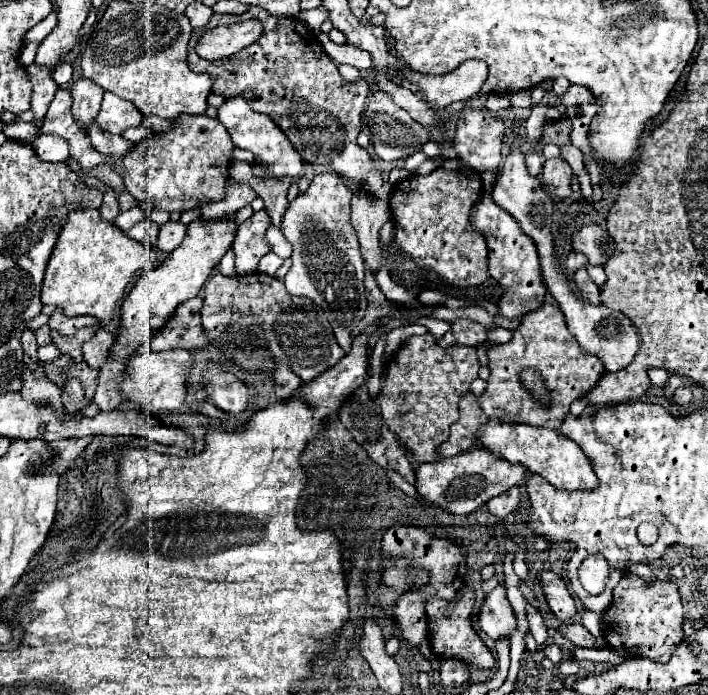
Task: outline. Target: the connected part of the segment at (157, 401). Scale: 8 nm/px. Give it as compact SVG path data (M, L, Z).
M180 348L164 350L164 352L148 350L144 354L134 356L130 362L132 362L132 368L120 384L122 392L126 394L126 398L130 402L138 402L142 408L146 408L154 414L182 406L182 402L186 398L186 388L188 388L188 374L194 364L194 358L188 350L180 350Z

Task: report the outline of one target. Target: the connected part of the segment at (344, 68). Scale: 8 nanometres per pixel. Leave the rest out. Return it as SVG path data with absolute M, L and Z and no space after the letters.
M338 64L338 70L347 83L355 83L361 78L360 71L353 66Z

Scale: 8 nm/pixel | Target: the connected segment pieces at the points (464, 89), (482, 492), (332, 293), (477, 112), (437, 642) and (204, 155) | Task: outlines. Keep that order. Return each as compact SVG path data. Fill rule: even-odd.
M466 60L456 70L444 75L424 75L406 68L406 78L420 86L426 100L434 108L442 110L454 102L480 98L484 80L488 78L488 66L482 60Z
M472 450L452 458L440 458L438 462L414 464L416 472L416 492L420 502L442 508L448 514L472 514L490 498L502 494L510 486L516 486L524 476L526 468L520 464L510 464L504 458L494 456L488 450Z
M324 174L314 178L310 188L296 196L296 202L288 206L282 220L282 232L294 246L292 268L284 278L286 288L292 296L306 296L326 310L336 340L344 350L350 350L352 332L366 312L364 262L350 222L350 198L352 192L342 176Z
M482 108L464 110L456 124L456 142L462 162L472 170L484 172L488 168L498 168L502 160L506 124L496 114Z
M464 586L464 598L450 610L446 600L440 598L430 598L426 602L426 612L428 612L428 628L430 628L430 644L432 650L436 654L436 658L444 660L444 658L458 658L464 660L476 668L494 668L494 656L490 654L490 650L486 648L486 644L480 640L480 636L474 632L472 622L470 622L470 612L472 612L472 604L474 604L474 592L472 586Z
M182 114L174 130L152 134L148 140L136 144L128 154L120 156L122 168L118 168L118 174L124 178L128 192L136 200L148 202L150 208L162 208L168 212L200 208L224 198L224 186L230 178L232 148L234 144L228 130L218 120Z

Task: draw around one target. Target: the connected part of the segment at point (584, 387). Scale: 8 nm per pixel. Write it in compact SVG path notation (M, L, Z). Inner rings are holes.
M544 304L536 312L530 312L522 318L522 324L518 330L514 330L514 338L508 344L492 344L486 342L486 354L488 354L488 368L490 378L486 382L484 394L478 398L480 408L486 412L486 416L500 418L504 422L520 422L530 426L544 426L550 430L560 428L564 414L568 412L570 404L588 394L604 374L604 366L598 358L592 354L586 354L576 338L566 328L564 314L558 306ZM526 366L538 368L548 382L548 392L552 398L552 404L548 408L540 406L532 394L520 384L518 374Z

